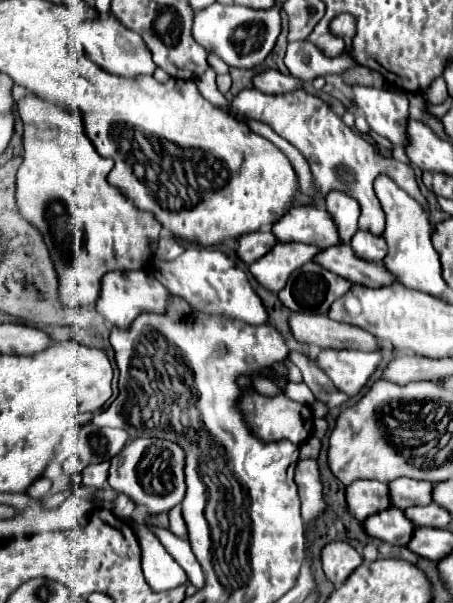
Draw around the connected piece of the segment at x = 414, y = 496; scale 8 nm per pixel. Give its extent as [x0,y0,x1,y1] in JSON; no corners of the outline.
[388,478,432,508]

